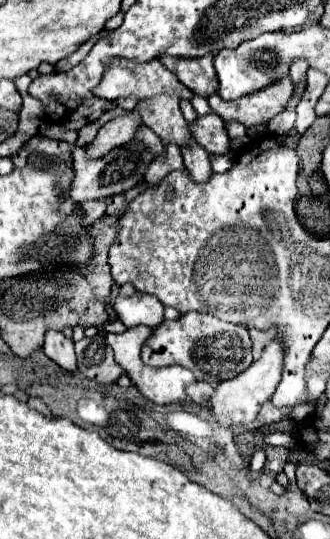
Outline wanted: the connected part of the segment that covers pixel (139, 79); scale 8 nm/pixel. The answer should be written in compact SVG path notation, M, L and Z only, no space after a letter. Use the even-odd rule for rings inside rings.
M116 59L104 73L100 85L94 89L94 93L98 97L104 97L108 101L114 101L114 99L126 99L126 97L134 97L134 99L152 99L160 93L166 93L166 95L176 95L178 99L186 99L190 101L192 99L192 91L188 87L184 87L176 75L172 75L160 61L152 61L152 63L142 63L142 65L136 65L132 61L124 61L124 59Z

